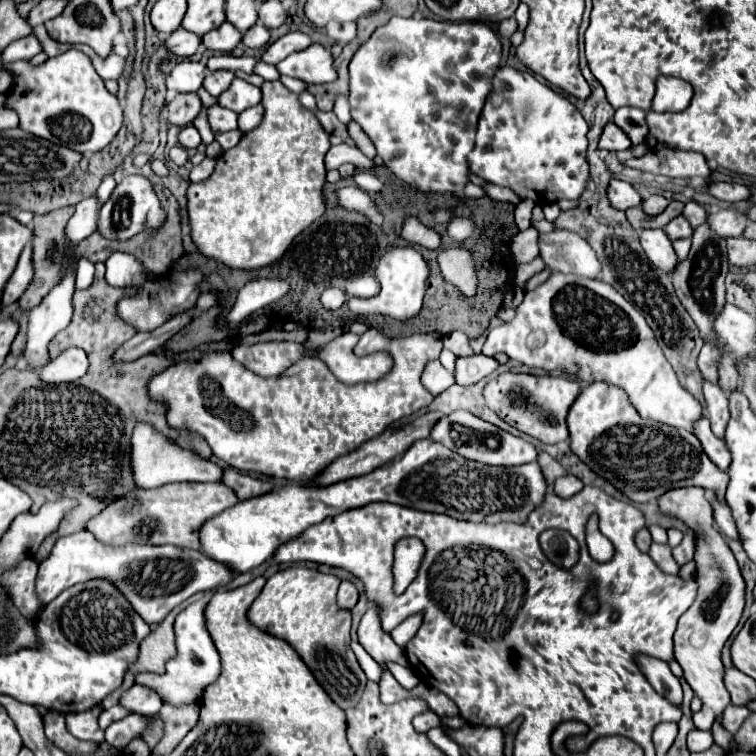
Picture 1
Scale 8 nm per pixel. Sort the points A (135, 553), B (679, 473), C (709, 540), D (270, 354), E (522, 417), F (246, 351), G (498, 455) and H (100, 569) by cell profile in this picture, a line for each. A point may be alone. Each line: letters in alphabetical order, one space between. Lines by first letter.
A H
B
C
D F
E
G

